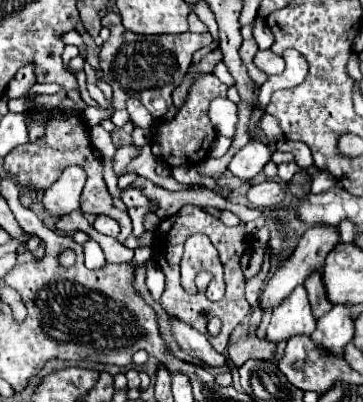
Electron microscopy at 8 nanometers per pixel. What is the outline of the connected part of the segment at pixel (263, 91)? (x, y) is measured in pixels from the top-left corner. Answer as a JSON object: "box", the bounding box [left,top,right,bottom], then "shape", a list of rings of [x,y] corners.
{"box":[250,50,308,122],"shape":[[[286,50],[282,56],[284,56],[284,62],[286,62],[286,70],[282,74],[278,74],[278,76],[270,76],[260,86],[260,102],[262,102],[262,106],[252,112],[250,122],[258,122],[260,120],[260,116],[264,114],[264,108],[266,108],[266,102],[270,102],[272,92],[276,92],[278,88],[298,86],[306,78],[308,66],[306,66],[306,58],[302,58],[302,54],[298,54],[296,50]]]}

